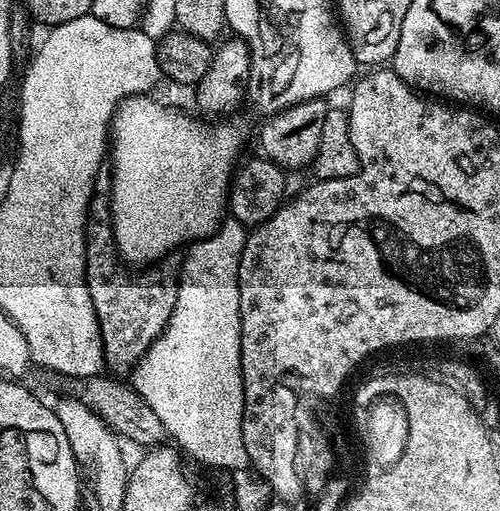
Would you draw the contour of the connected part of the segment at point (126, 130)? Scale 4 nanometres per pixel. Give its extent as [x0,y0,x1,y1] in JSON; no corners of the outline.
[108,93,246,268]

